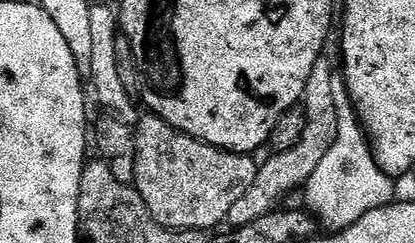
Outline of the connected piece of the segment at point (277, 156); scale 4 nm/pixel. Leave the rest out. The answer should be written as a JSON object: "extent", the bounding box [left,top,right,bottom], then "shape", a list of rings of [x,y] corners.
{"extent":[226,55,337,227],"shape":[[[324,55],[317,59],[313,67],[313,75],[309,75],[309,83],[303,92],[301,107],[307,113],[307,126],[305,135],[301,135],[301,143],[293,147],[293,151],[284,153],[272,152],[267,162],[262,162],[257,171],[257,179],[253,179],[253,187],[233,203],[232,209],[227,216],[226,224],[231,227],[248,225],[253,219],[261,219],[265,215],[275,212],[284,204],[283,201],[294,189],[302,190],[307,180],[317,171],[321,159],[329,147],[333,147],[333,139],[337,139],[337,106],[333,99],[333,79],[337,76],[337,65]]]}

